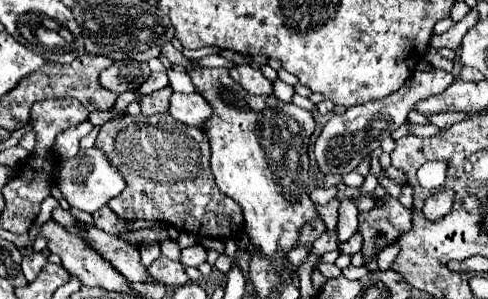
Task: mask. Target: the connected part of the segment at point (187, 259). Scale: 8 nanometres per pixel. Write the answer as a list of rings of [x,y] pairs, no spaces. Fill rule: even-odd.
[[[193,245],[187,249],[181,249],[181,263],[185,267],[199,267],[207,259],[207,253],[201,245]]]

